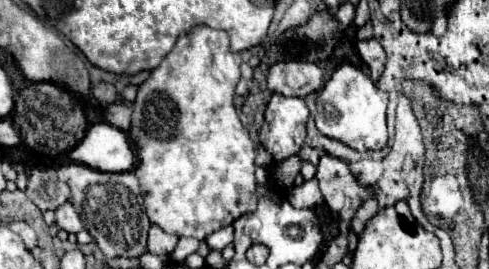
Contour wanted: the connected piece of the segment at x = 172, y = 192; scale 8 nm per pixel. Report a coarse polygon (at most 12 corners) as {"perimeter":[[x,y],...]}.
{"perimeter":[[227,33],[139,85],[149,221],[201,241],[257,209]]}

